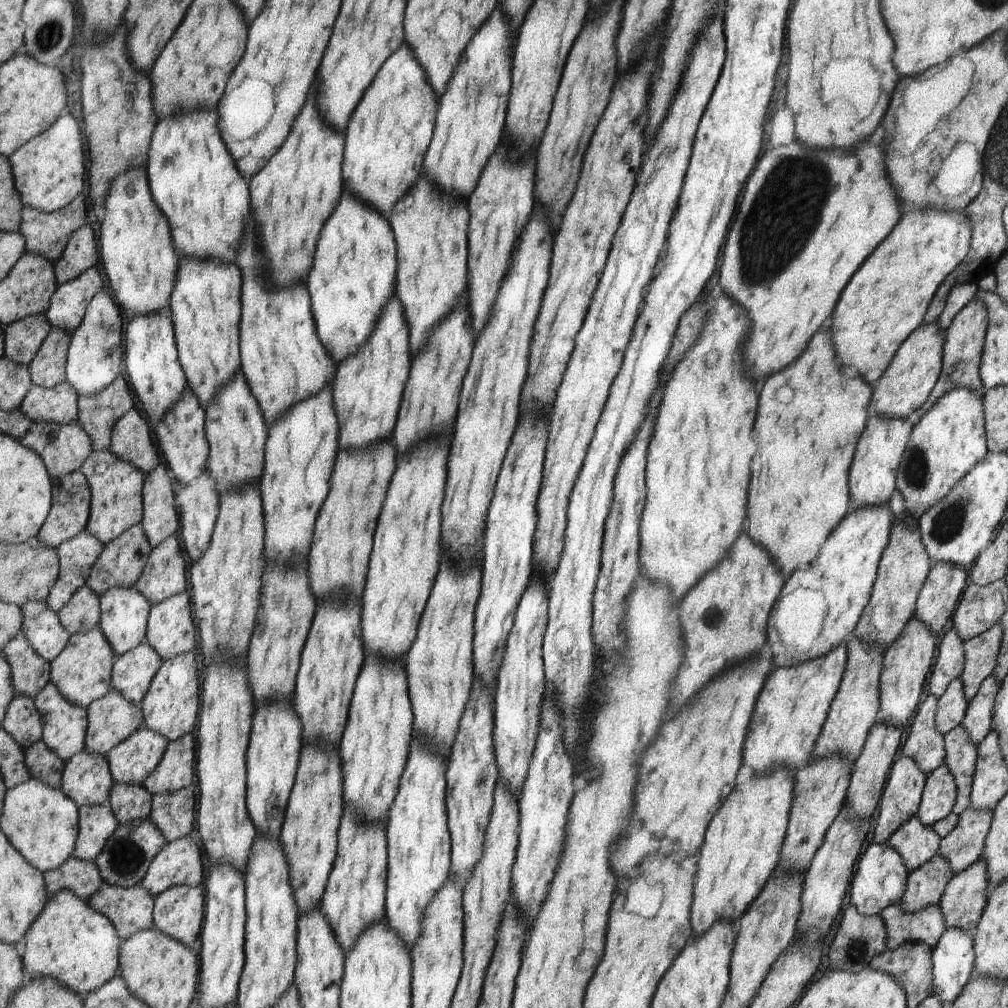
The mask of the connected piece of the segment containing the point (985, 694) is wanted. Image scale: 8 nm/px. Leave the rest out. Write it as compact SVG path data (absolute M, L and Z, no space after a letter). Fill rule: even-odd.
M989 675L977 689L975 696L967 702L960 727L969 735L969 740L977 746L991 728L992 708L998 689L996 680Z

